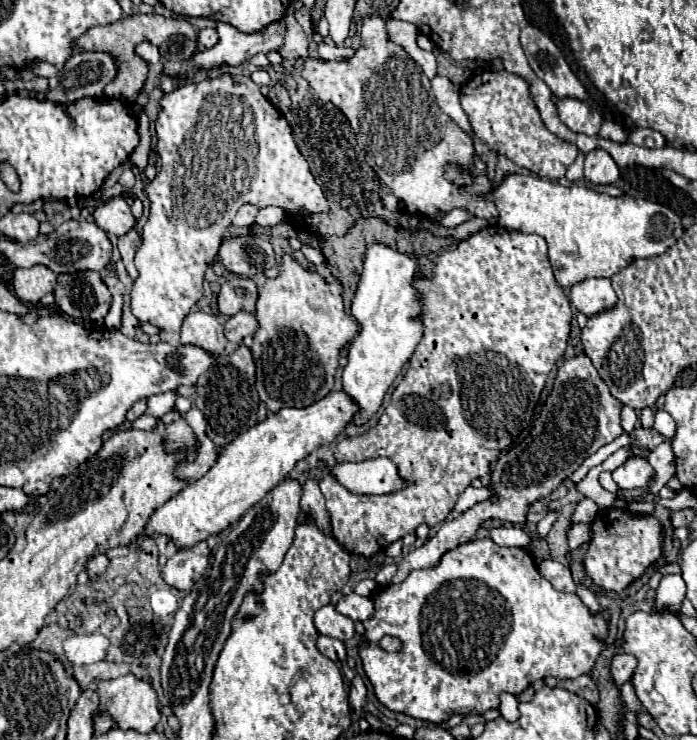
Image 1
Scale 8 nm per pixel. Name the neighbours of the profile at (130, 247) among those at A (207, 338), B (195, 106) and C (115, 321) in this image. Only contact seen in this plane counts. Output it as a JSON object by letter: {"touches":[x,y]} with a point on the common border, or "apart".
{"A":"apart","B":{"touches":[133,258]},"C":"apart"}

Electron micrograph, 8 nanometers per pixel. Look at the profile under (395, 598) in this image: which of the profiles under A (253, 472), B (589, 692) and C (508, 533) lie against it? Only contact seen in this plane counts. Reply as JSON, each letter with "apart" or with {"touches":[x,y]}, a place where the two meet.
{"A":"apart","B":{"touches":[575,677]},"C":{"touches":[505,546]}}

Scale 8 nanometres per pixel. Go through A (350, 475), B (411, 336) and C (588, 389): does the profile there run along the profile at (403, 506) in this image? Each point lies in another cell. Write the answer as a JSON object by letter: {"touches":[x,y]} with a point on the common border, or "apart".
{"A":{"touches":[366,460]},"B":{"touches":[421,322]},"C":{"touches":[500,452]}}

